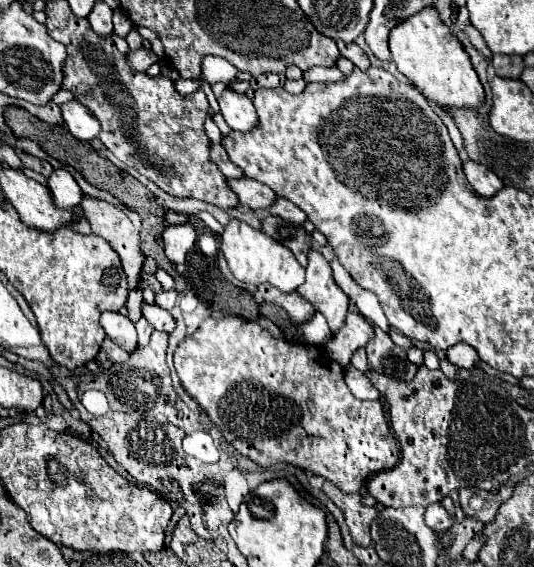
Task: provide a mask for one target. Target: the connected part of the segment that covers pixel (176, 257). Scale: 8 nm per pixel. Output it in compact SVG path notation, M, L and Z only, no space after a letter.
M177 224L177 226L167 226L163 232L163 246L165 254L173 264L183 264L185 256L193 248L197 240L197 232L193 230L191 224Z

